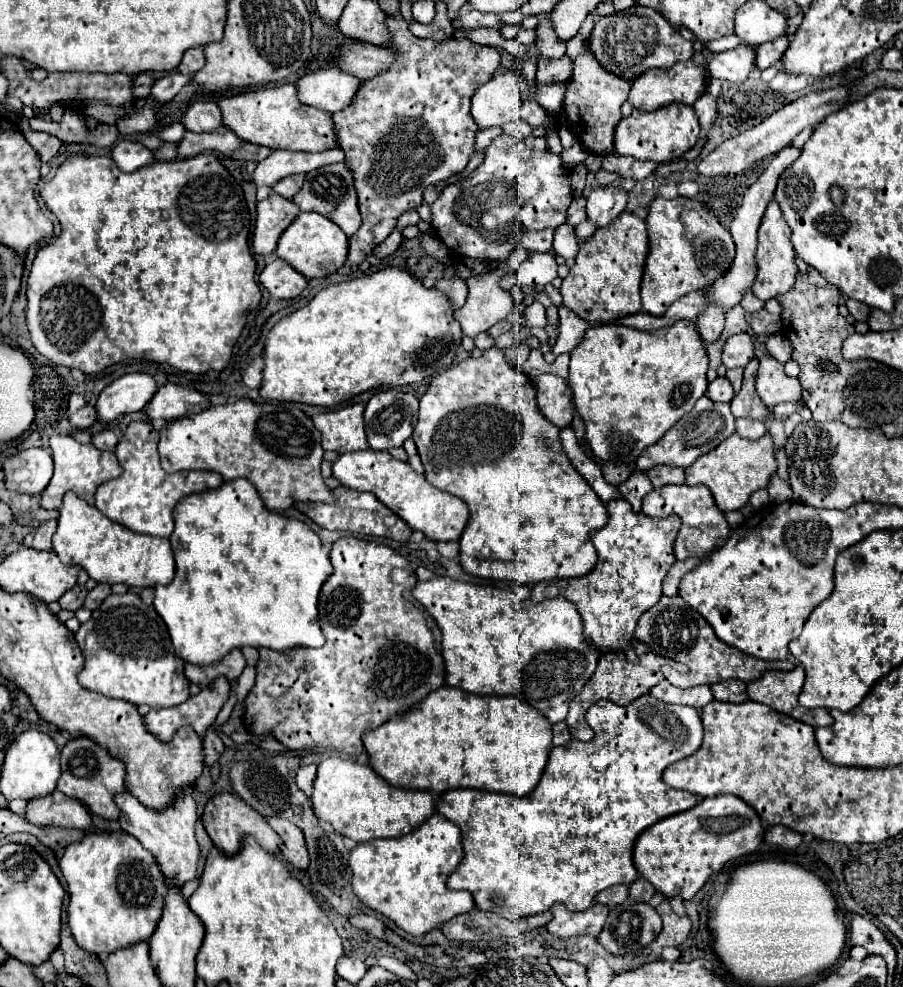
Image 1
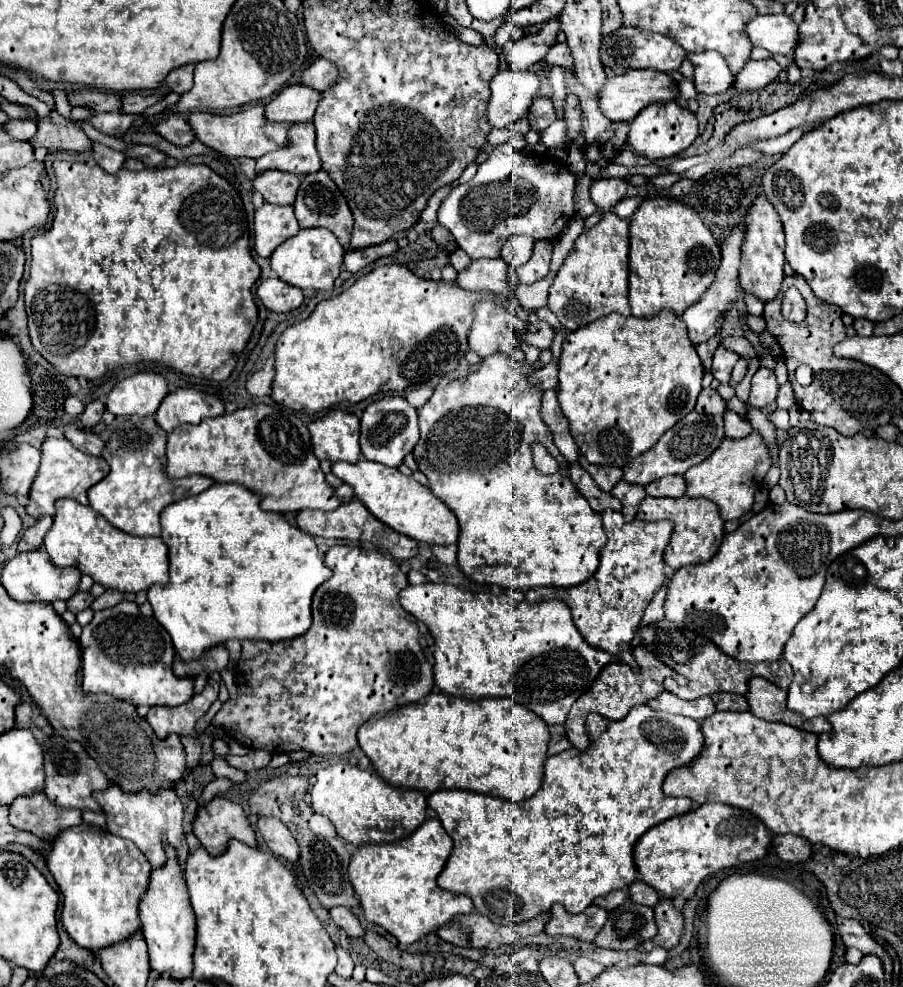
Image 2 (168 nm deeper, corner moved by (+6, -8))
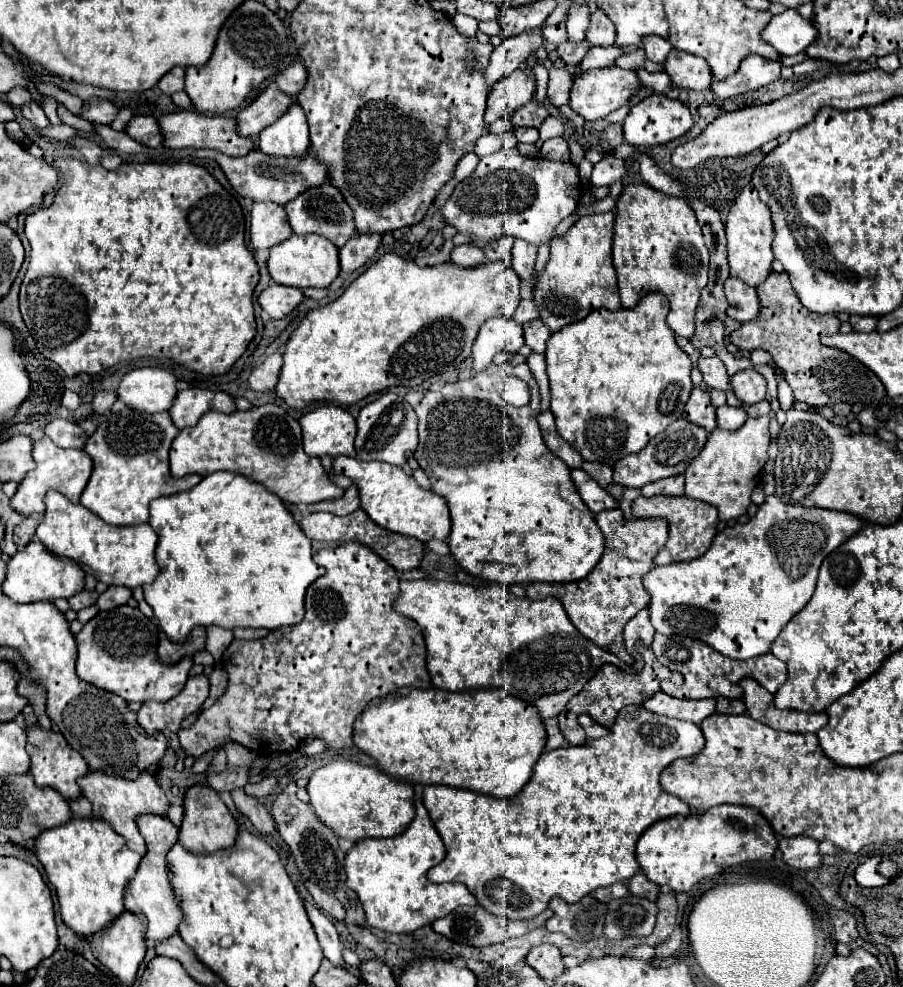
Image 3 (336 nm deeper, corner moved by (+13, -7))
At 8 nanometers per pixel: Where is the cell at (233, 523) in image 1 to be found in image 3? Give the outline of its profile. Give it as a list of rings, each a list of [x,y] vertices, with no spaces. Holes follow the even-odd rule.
[[[212,473],[208,477],[204,477],[196,487],[170,495],[170,497],[158,497],[150,503],[150,519],[148,519],[150,527],[156,531],[158,535],[158,545],[156,545],[156,563],[160,565],[160,575],[156,577],[154,583],[144,585],[144,597],[146,603],[154,609],[156,619],[160,621],[160,627],[164,629],[164,633],[168,635],[168,639],[182,643],[186,639],[186,635],[196,627],[196,625],[220,625],[224,629],[234,629],[234,627],[264,627],[264,629],[278,629],[278,627],[286,627],[286,625],[296,625],[305,614],[305,594],[310,583],[314,583],[320,575],[324,575],[324,569],[318,567],[312,561],[312,547],[310,547],[310,539],[306,537],[306,533],[302,531],[300,523],[294,521],[292,513],[286,509],[286,505],[274,495],[270,493],[266,487],[262,487],[256,481],[246,479],[244,475],[238,473]]]

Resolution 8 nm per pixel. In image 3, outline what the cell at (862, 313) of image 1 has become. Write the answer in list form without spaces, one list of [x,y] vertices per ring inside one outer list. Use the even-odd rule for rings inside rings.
[[[852,315],[850,317],[852,329],[860,331],[860,333],[872,333],[872,331],[876,331],[876,323],[878,323],[876,317],[862,317],[862,315]]]

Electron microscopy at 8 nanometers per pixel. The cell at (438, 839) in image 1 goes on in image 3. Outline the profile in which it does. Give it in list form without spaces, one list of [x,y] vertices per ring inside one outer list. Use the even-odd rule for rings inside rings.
[[[415,796],[415,817],[410,827],[392,839],[362,839],[346,853],[346,883],[358,895],[370,927],[388,933],[412,933],[446,917],[460,905],[474,905],[476,899],[464,883],[434,885],[426,879],[430,867],[438,865],[446,849],[422,799]]]

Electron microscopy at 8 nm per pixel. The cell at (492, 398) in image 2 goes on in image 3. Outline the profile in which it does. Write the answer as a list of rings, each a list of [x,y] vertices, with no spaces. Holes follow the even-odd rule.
[[[520,363],[520,365],[488,365],[488,369],[484,369],[482,373],[478,373],[476,377],[472,379],[466,379],[466,381],[458,381],[458,383],[448,383],[444,385],[442,389],[438,391],[428,391],[424,395],[424,399],[420,401],[420,405],[416,407],[416,415],[420,419],[420,425],[418,425],[418,433],[420,433],[420,445],[414,453],[416,461],[420,463],[420,467],[432,477],[432,491],[442,495],[446,501],[448,501],[448,507],[450,507],[450,517],[452,517],[452,533],[448,537],[448,545],[450,545],[450,553],[454,555],[454,559],[460,563],[460,567],[468,573],[476,573],[474,571],[474,565],[476,563],[504,563],[504,565],[512,565],[516,569],[520,569],[518,573],[524,573],[524,577],[516,577],[518,581],[506,581],[506,583],[499,583],[506,587],[518,583],[527,586],[528,583],[534,583],[534,581],[546,581],[546,583],[570,583],[570,581],[580,581],[584,579],[594,567],[596,563],[600,561],[602,553],[604,553],[604,535],[600,531],[600,527],[596,525],[596,519],[592,515],[592,511],[582,503],[580,495],[576,493],[576,487],[570,479],[570,469],[566,467],[566,463],[562,463],[558,457],[554,457],[548,447],[544,445],[544,439],[542,439],[542,433],[540,433],[540,427],[538,427],[538,417],[540,413],[540,393],[538,393],[538,385],[528,369],[526,363]],[[506,375],[514,375],[522,381],[528,383],[530,387],[530,403],[524,405],[524,407],[512,407],[510,403],[506,403],[500,395],[498,395],[498,379],[506,377]],[[470,457],[470,461],[466,463],[466,471],[462,473],[448,473],[452,463],[460,465],[462,459]]]

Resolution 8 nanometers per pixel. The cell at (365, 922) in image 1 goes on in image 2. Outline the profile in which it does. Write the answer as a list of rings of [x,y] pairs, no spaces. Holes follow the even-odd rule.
[[[337,906],[337,908],[331,908],[329,914],[331,914],[331,920],[333,920],[339,928],[343,928],[343,930],[347,932],[347,936],[351,936],[351,938],[361,938],[361,936],[365,934],[365,930],[363,930],[363,926],[359,924],[359,920],[357,920],[347,908]]]

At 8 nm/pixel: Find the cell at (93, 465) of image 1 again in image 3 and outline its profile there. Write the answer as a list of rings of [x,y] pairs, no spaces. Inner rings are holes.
[[[42,437],[34,443],[32,455],[34,455],[34,461],[36,461],[36,469],[32,469],[22,479],[16,495],[10,499],[10,507],[14,511],[18,511],[20,515],[44,513],[44,501],[42,499],[44,499],[46,491],[50,491],[50,489],[66,495],[72,503],[78,503],[78,499],[80,499],[88,479],[90,479],[90,473],[92,473],[92,459],[86,455],[86,451],[82,451],[82,449],[62,449],[62,447],[54,445],[50,439]]]

